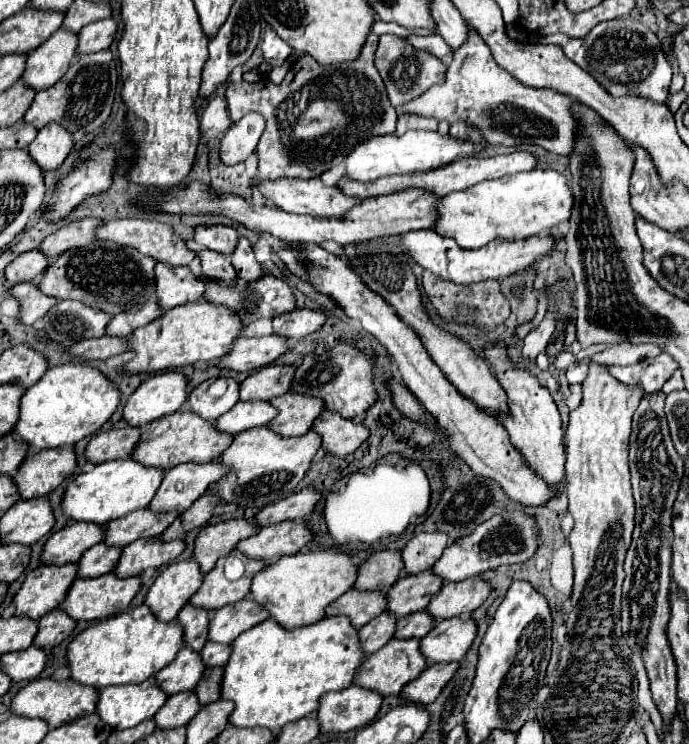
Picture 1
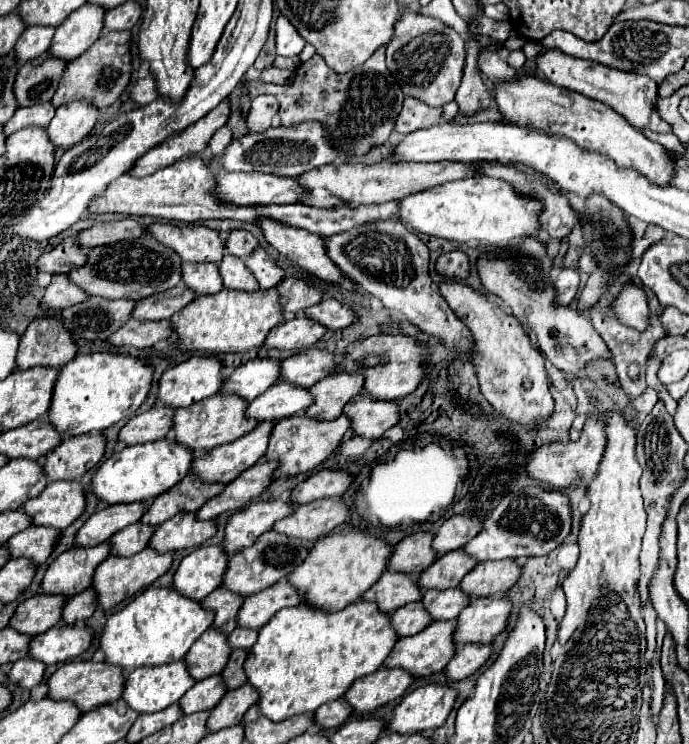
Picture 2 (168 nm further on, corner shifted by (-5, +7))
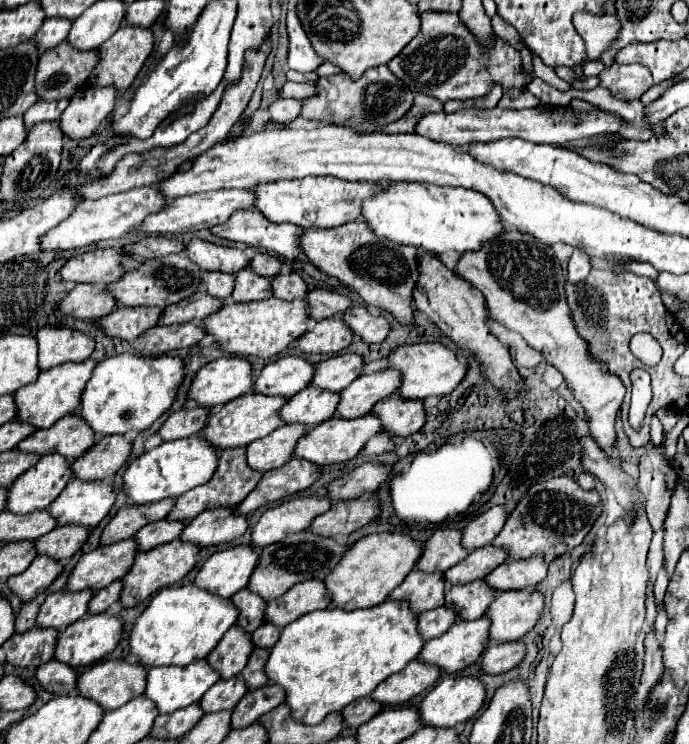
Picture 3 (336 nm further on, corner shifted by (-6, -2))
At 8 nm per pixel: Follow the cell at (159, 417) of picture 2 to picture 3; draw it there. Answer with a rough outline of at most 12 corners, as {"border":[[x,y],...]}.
{"border":[[202,406],[172,412],[158,434],[164,442],[194,436],[206,426]]}

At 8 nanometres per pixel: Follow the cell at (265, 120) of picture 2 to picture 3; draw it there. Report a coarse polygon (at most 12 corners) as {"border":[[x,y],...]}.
{"border":[[278,98],[270,104],[270,120],[286,124],[298,118],[302,100]]}

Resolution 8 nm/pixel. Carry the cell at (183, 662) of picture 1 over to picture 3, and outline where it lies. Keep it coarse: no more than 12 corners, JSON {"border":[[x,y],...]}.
{"border":[[234,626],[208,660],[232,678],[248,664],[252,634]]}

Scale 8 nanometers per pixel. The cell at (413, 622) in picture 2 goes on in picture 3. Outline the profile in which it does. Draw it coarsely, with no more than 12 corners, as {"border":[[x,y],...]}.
{"border":[[434,608],[418,618],[424,640],[442,636],[458,620],[452,608]]}

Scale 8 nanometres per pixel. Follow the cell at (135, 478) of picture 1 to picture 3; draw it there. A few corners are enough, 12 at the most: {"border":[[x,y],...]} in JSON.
{"border":[[202,436],[164,442],[124,472],[136,504],[206,484],[218,448]]}

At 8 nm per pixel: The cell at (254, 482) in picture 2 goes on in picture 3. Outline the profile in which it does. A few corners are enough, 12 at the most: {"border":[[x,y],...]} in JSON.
{"border":[[292,458],[266,472],[236,508],[248,514],[304,492],[320,476],[318,464]]}

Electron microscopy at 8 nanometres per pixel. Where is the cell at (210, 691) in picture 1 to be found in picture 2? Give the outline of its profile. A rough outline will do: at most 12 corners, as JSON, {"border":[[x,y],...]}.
{"border":[[233,651],[221,671],[227,689],[245,683],[245,651]]}

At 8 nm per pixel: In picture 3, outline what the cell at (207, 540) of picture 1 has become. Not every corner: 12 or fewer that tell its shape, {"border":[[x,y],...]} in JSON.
{"border":[[302,496],[266,510],[252,532],[260,550],[308,530],[332,506]]}

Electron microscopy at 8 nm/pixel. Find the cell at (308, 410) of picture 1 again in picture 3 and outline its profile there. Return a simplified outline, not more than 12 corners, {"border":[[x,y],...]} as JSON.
{"border":[[384,368],[340,392],[338,416],[358,418],[396,392],[402,374]]}

